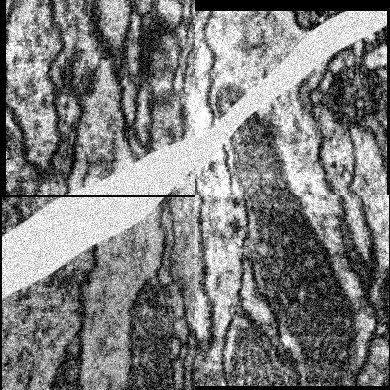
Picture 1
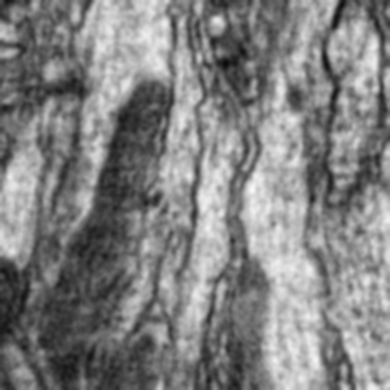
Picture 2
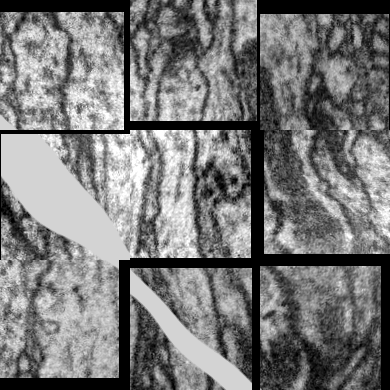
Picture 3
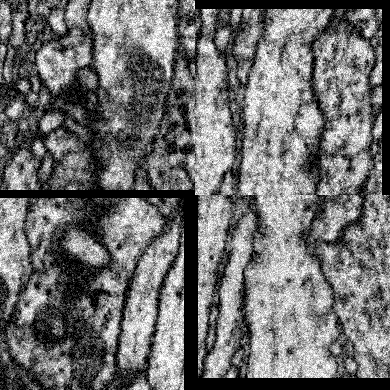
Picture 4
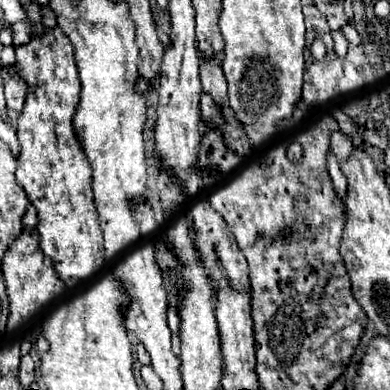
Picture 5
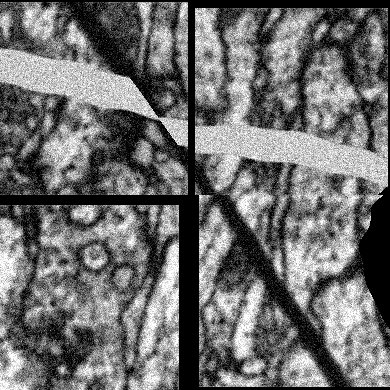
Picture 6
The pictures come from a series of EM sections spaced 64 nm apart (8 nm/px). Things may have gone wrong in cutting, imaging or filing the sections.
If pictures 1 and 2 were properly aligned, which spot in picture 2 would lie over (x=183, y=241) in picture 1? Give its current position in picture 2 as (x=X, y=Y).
(x=216, y=225)

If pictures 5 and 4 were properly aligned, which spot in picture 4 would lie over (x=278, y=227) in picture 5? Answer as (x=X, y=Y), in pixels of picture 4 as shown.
(x=91, y=243)

